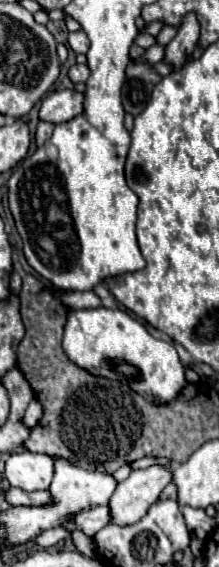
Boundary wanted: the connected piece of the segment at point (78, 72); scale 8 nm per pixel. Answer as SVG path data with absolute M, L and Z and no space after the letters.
M74 64L70 70L68 70L68 78L78 84L78 82L86 82L90 76L90 70L86 64Z

